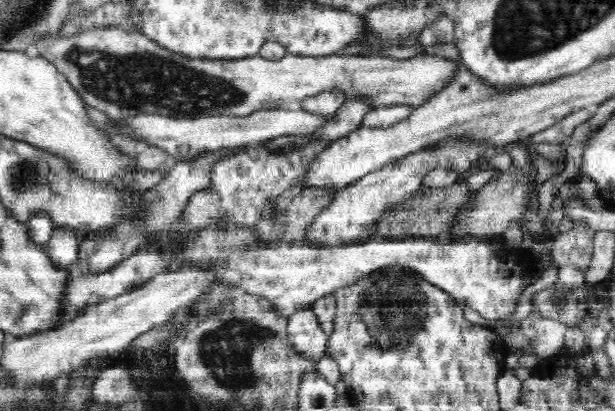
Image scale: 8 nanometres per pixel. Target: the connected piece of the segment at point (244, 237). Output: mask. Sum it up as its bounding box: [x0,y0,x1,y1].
[143,218,526,321]

